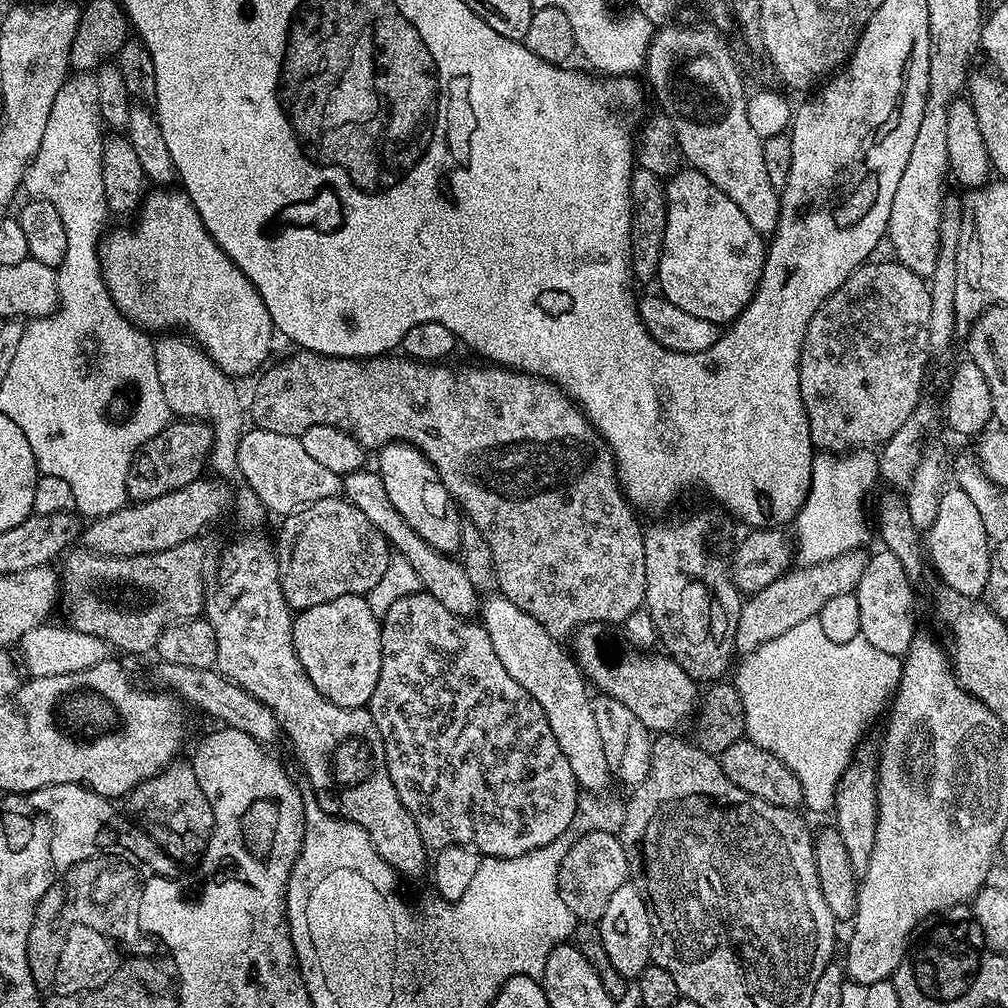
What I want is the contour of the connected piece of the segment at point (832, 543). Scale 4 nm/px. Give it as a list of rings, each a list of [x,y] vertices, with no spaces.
[[[858,448],[843,453],[821,451],[813,455],[812,465],[820,464],[820,522],[816,521],[816,504],[804,501],[794,521],[798,556],[804,564],[826,562],[843,552],[859,549],[868,536],[868,524],[864,521],[864,499],[868,491],[878,483],[880,468],[875,451]]]

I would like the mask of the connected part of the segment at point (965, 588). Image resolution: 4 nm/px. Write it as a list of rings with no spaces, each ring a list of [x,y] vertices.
[[[955,486],[945,487],[942,494],[942,502],[938,504],[938,518],[934,520],[934,526],[929,529],[926,538],[926,556],[936,567],[936,572],[941,576],[943,587],[958,590],[963,596],[983,597],[986,578],[990,578],[990,549],[986,536],[986,526],[982,526],[982,514],[961,488]]]

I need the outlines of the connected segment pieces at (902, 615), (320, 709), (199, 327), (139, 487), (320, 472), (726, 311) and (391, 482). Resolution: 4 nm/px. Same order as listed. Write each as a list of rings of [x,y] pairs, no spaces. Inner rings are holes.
[[[886,550],[879,551],[876,553],[873,551],[869,555],[865,573],[862,574],[862,580],[858,582],[855,590],[861,614],[859,635],[863,636],[866,642],[870,642],[870,646],[878,646],[878,650],[886,650],[886,654],[903,657],[910,642],[918,635],[918,628],[916,628],[917,589],[910,582],[906,570],[902,570],[902,562],[898,562],[898,558],[894,558],[894,554]]]
[[[244,532],[237,540],[229,542],[228,549],[225,550],[224,557],[216,568],[216,588],[207,589],[202,612],[210,622],[214,630],[214,638],[218,642],[215,670],[244,688],[275,714],[277,725],[283,733],[285,730],[288,734],[303,767],[303,775],[313,789],[322,784],[322,780],[316,780],[318,776],[309,775],[324,774],[322,772],[324,760],[326,756],[332,754],[333,750],[345,747],[349,742],[362,742],[363,747],[370,749],[370,754],[374,754],[374,750],[378,748],[384,748],[380,731],[377,730],[374,718],[369,714],[367,707],[343,708],[330,702],[316,689],[314,682],[310,682],[302,662],[298,662],[298,654],[294,650],[292,641],[294,616],[282,594],[276,549],[269,537],[267,540],[260,532]]]
[[[164,186],[145,195],[138,209],[140,225],[133,232],[109,231],[103,237],[98,251],[104,285],[118,311],[137,328],[156,334],[188,328],[187,335],[227,376],[248,376],[272,348],[270,310],[208,233],[187,192],[172,190]]]
[[[184,420],[169,422],[154,438],[150,438],[136,451],[126,474],[126,490],[132,502],[162,498],[174,490],[182,490],[190,482],[201,479],[200,472],[210,460],[212,429],[203,422]]]
[[[249,427],[238,446],[236,466],[239,475],[244,475],[243,483],[258,494],[260,503],[269,513],[277,512],[280,518],[309,508],[319,500],[339,497],[342,492],[342,477],[314,462],[314,458],[310,458],[309,452],[303,448],[300,437],[290,434],[274,434],[270,430]]]
[[[681,167],[667,181],[666,195],[668,214],[664,249],[660,252],[659,291],[687,314],[727,325],[757,295],[760,277],[766,271],[765,241],[760,241],[761,233],[746,222],[746,214],[694,167]]]
[[[388,444],[379,449],[378,471],[386,486],[386,494],[405,522],[417,534],[443,554],[456,554],[460,550],[461,513],[452,495],[440,481],[440,475],[421,452],[409,444]]]

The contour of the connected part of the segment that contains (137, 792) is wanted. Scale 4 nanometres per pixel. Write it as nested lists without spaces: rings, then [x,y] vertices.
[[[173,762],[156,776],[141,781],[126,797],[132,811],[131,819],[177,864],[194,862],[208,851],[206,842],[210,835],[208,824],[212,824],[212,812],[208,812],[208,804],[204,804],[204,796],[200,796],[200,788],[196,788],[200,779],[193,765],[191,768],[188,764]]]

